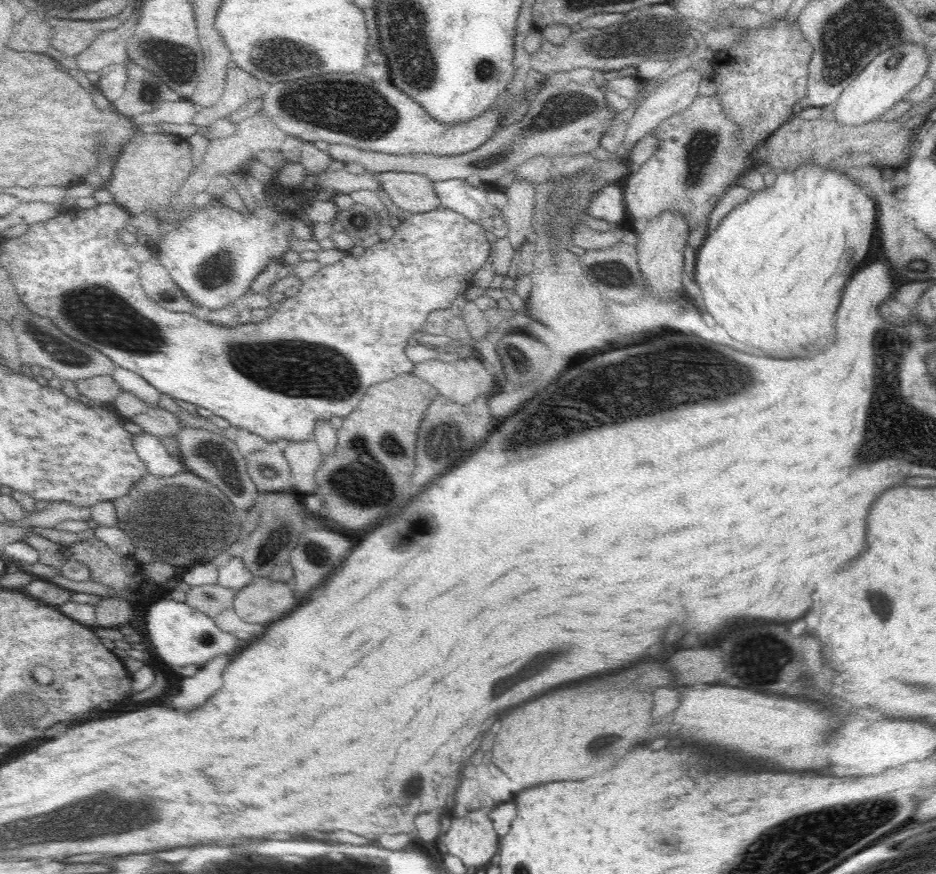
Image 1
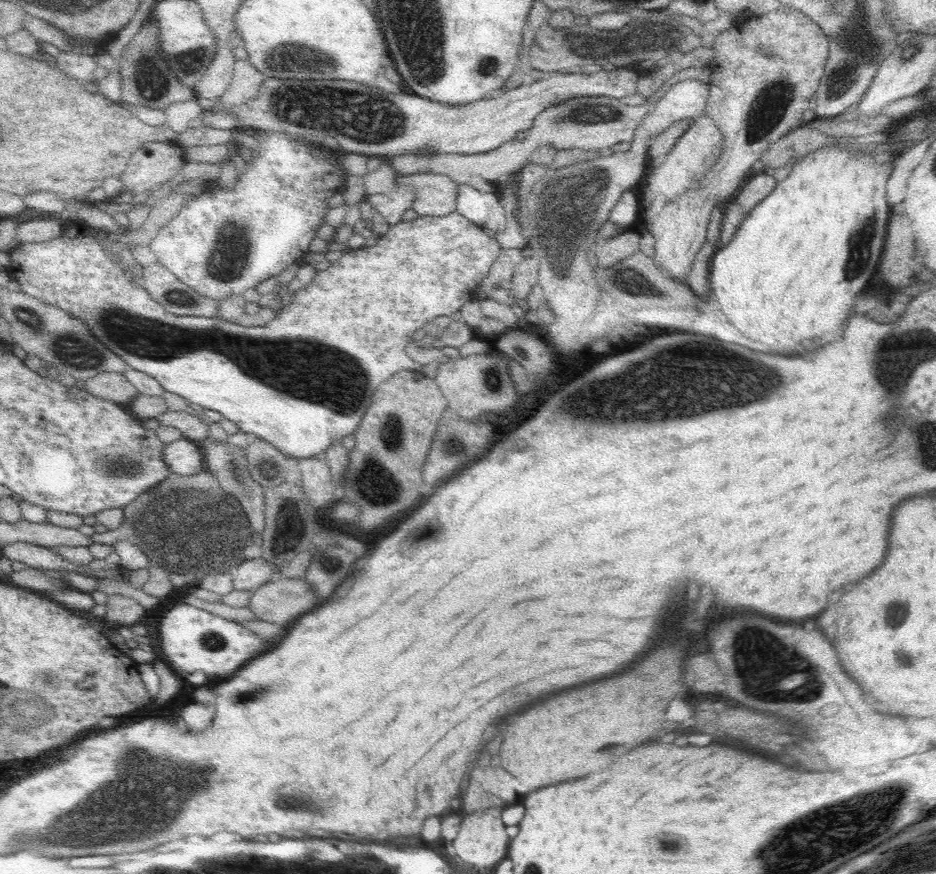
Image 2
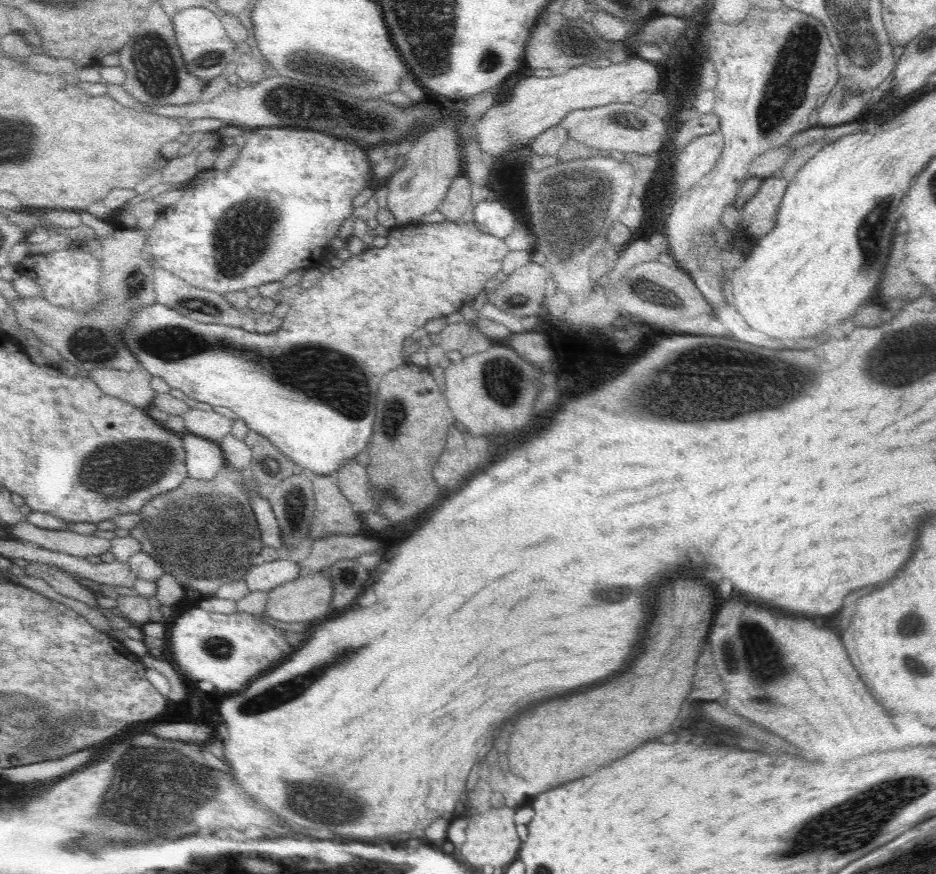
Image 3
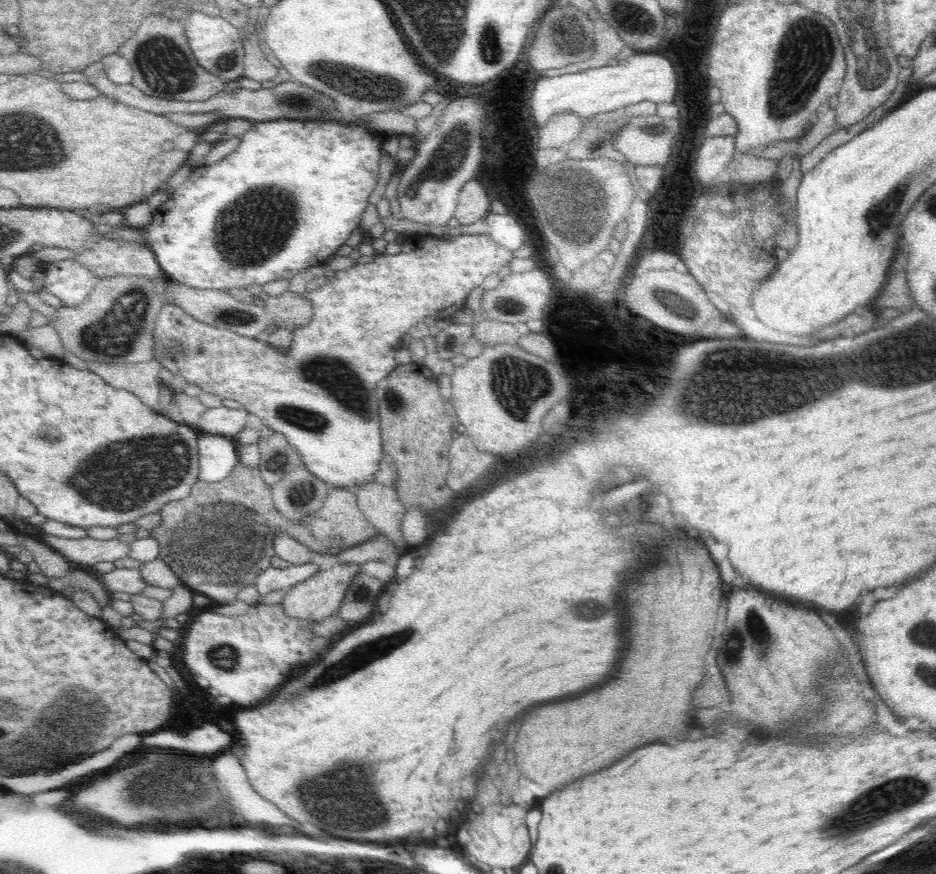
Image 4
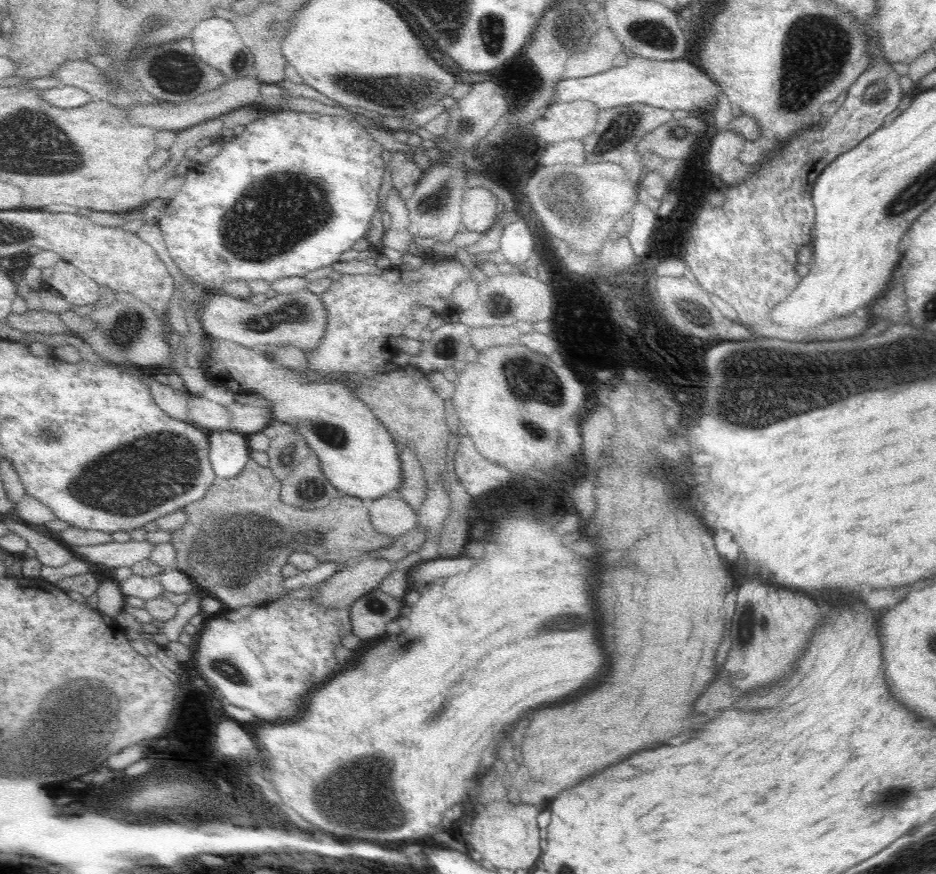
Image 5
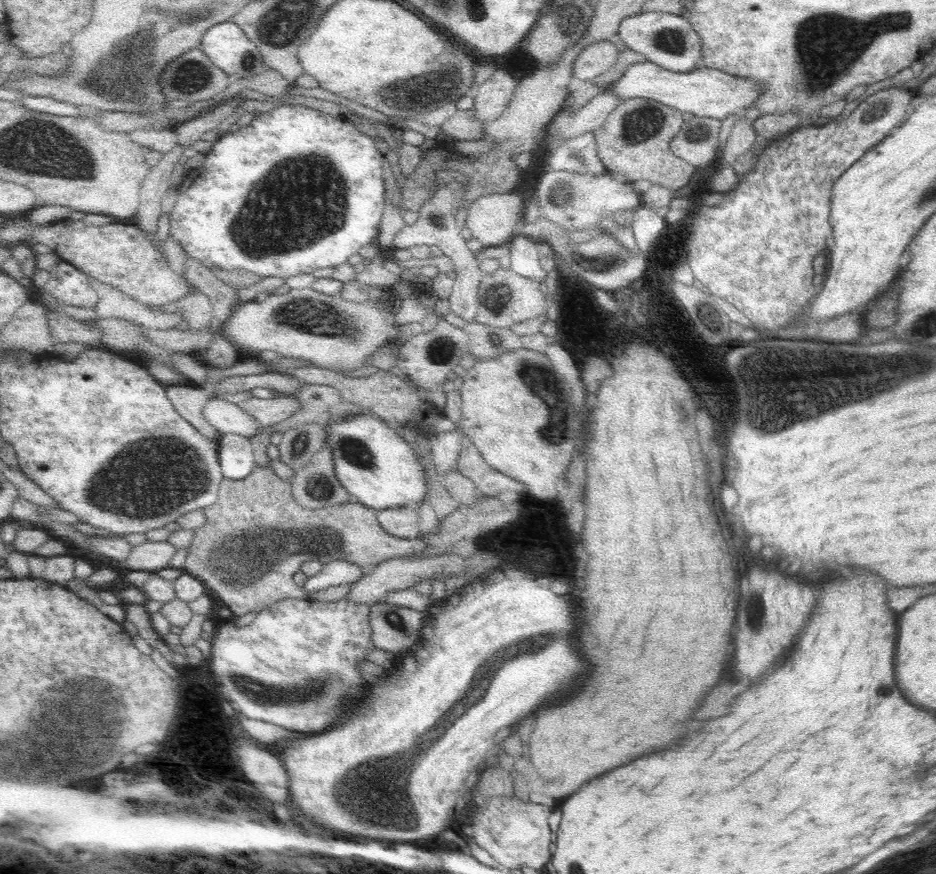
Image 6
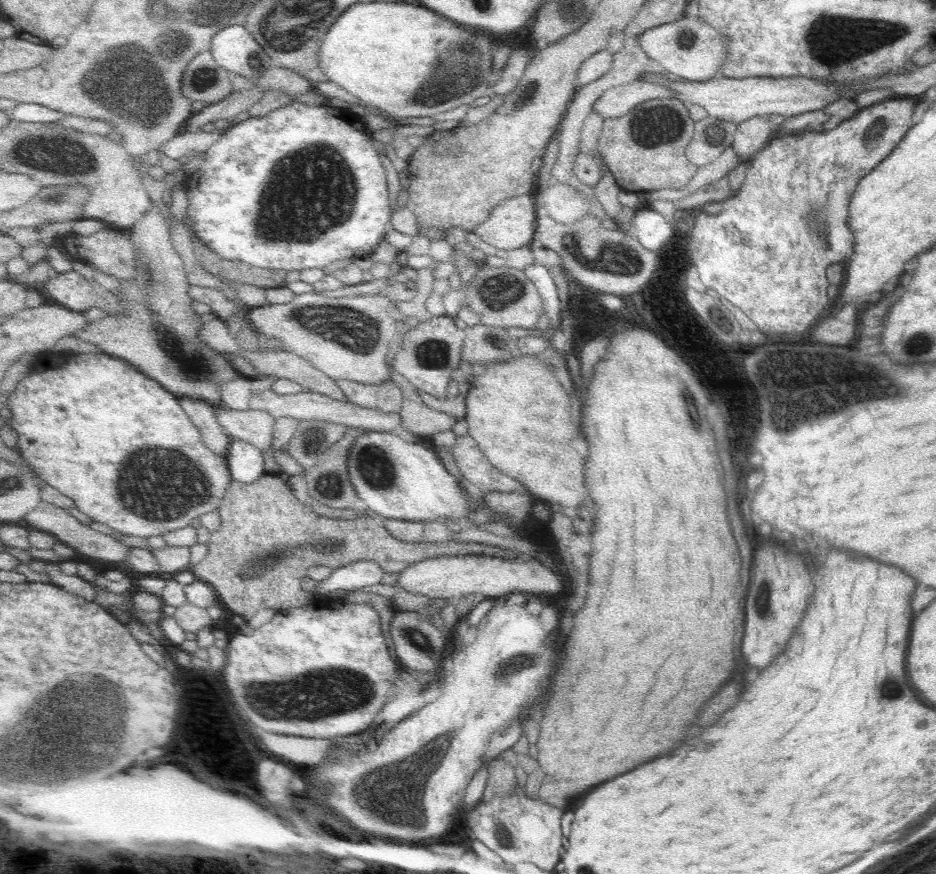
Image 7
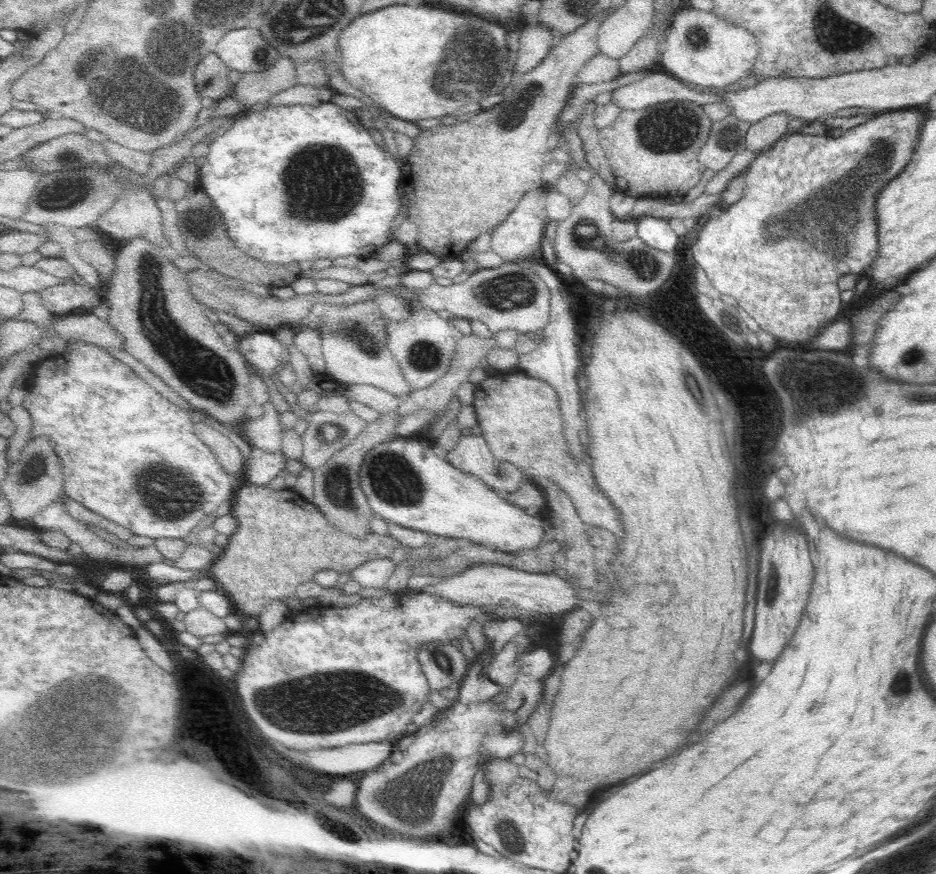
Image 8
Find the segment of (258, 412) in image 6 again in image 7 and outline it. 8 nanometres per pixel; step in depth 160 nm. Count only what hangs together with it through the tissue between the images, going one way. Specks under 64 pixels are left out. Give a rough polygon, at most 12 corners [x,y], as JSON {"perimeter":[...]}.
{"perimeter":[[310,390],[252,393],[248,408],[299,421],[397,432],[399,413]]}

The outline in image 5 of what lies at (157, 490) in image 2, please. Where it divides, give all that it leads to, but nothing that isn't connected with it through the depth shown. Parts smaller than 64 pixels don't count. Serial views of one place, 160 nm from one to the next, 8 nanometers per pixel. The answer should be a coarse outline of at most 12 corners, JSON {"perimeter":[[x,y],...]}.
{"perimeter":[[250,458],[170,532],[175,567],[236,610],[287,590],[258,574],[260,516],[288,524],[280,481]]}

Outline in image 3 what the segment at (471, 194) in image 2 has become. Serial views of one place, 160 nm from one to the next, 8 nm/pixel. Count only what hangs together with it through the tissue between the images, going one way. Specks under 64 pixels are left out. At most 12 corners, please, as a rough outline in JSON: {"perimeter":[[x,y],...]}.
{"perimeter":[[499,200],[471,204],[473,220],[486,232],[504,238],[514,216]]}

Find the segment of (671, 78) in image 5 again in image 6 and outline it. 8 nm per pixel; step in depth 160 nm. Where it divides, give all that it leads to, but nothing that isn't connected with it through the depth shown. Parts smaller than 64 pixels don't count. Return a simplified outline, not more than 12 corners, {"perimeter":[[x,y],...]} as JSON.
{"perimeter":[[630,64],[604,93],[722,121],[756,102],[754,81],[700,64]]}

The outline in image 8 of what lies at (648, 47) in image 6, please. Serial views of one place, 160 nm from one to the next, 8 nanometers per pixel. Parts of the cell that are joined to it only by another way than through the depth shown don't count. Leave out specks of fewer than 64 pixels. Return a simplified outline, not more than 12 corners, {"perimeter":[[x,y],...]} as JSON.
{"perimeter":[[678,11],[658,67],[722,88],[749,76],[758,41],[711,12]]}

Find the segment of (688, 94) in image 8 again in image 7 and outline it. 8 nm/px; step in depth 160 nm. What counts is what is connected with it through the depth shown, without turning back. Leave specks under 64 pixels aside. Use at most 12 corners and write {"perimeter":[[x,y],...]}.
{"perimeter":[[636,80],[604,91],[592,111],[609,119],[652,98],[674,99],[662,85]]}

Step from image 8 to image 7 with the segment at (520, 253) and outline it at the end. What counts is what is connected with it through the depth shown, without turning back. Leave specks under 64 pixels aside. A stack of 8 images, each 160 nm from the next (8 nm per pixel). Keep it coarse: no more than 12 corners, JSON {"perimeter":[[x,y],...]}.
{"perimeter":[[534,196],[496,204],[471,232],[502,254],[534,236]]}

